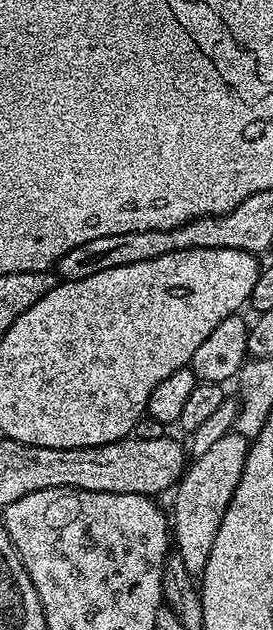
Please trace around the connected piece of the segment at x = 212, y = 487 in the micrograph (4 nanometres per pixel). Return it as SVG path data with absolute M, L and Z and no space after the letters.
M236 432L219 436L209 451L203 452L203 456L192 459L186 465L185 472L175 487L172 495L171 538L175 543L176 557L180 558L188 574L200 576L207 568L211 544L215 544L215 532L219 532L219 524L223 524L223 512L227 512L231 496L235 496L235 488L239 486L239 476L243 476L243 464L249 455L250 445L250 439Z

